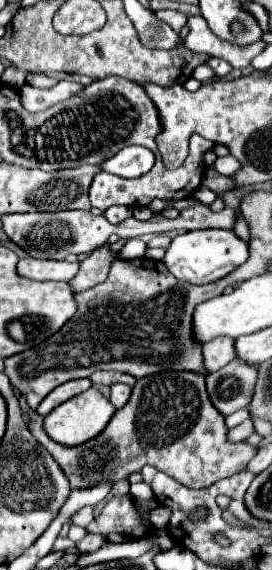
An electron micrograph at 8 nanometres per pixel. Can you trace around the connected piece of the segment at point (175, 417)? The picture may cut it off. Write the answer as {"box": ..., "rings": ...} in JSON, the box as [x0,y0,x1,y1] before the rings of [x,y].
{"box":[18,372,256,490],"rings":[[[158,372],[138,378],[130,400],[124,408],[116,410],[106,430],[102,430],[94,440],[74,448],[54,444],[42,428],[44,418],[36,416],[38,412],[28,408],[24,396],[18,400],[20,408],[28,414],[28,430],[60,464],[72,490],[92,488],[100,482],[124,480],[130,474],[140,472],[146,464],[166,472],[188,488],[206,488],[222,478],[242,472],[256,454],[254,446],[228,442],[224,418],[212,406],[204,386],[204,374],[198,372]]]}

